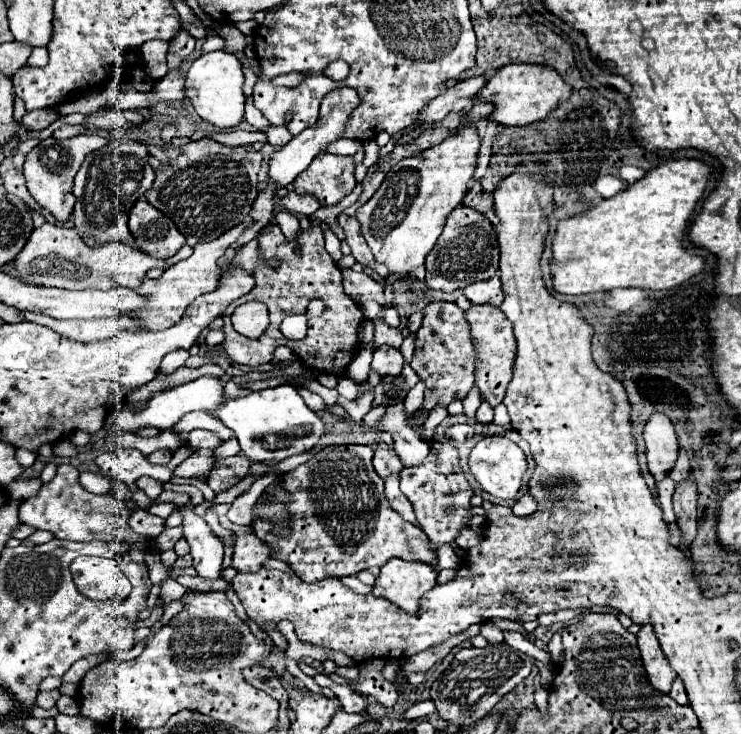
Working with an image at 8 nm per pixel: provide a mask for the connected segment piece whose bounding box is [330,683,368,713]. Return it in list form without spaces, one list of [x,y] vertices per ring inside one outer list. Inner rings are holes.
[[[332,683],[330,689],[332,689],[334,695],[340,699],[340,703],[342,703],[342,707],[344,707],[346,713],[360,713],[360,711],[364,711],[366,705],[368,705],[362,695],[354,693],[354,691],[348,689],[346,685],[336,685],[336,683]]]

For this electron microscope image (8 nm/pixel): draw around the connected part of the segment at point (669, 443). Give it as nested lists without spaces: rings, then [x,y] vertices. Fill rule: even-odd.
[[[654,411],[650,419],[644,425],[644,445],[646,445],[646,459],[648,469],[660,481],[672,467],[678,455],[678,439],[674,433],[672,421],[662,415],[660,411]]]

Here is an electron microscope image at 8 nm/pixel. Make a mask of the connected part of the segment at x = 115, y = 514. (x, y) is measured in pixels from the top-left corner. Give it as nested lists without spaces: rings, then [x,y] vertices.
[[[58,465],[56,477],[50,483],[44,483],[40,491],[20,503],[20,521],[32,525],[36,529],[48,529],[58,539],[68,541],[118,541],[122,533],[130,531],[128,517],[132,509],[126,507],[120,499],[114,497],[112,491],[104,495],[92,495],[78,485],[78,471],[72,465]]]

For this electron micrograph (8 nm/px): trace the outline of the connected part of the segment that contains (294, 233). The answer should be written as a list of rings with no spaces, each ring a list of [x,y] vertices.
[[[286,211],[278,213],[278,215],[276,215],[276,223],[280,225],[286,241],[290,241],[290,243],[296,243],[296,241],[298,241],[300,223],[298,223],[298,219],[296,219],[292,213],[286,213]]]

